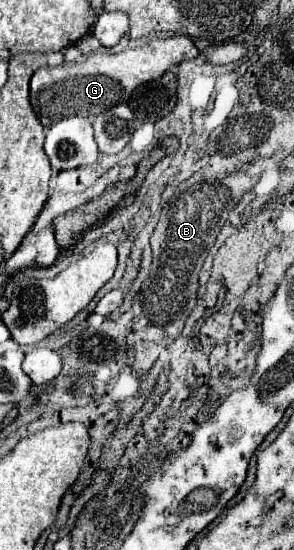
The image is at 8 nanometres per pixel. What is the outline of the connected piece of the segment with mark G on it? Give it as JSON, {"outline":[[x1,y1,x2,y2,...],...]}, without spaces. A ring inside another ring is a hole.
{"outline":[[186,35,170,39,152,39,148,45,138,49,126,49,116,55,94,53,82,63,64,63,60,67,42,67,32,75,30,81,30,103,44,127,52,127,68,115,96,117,116,105,128,105,130,95,142,83,162,77,172,65,184,59,198,57,200,51,194,41]]}

